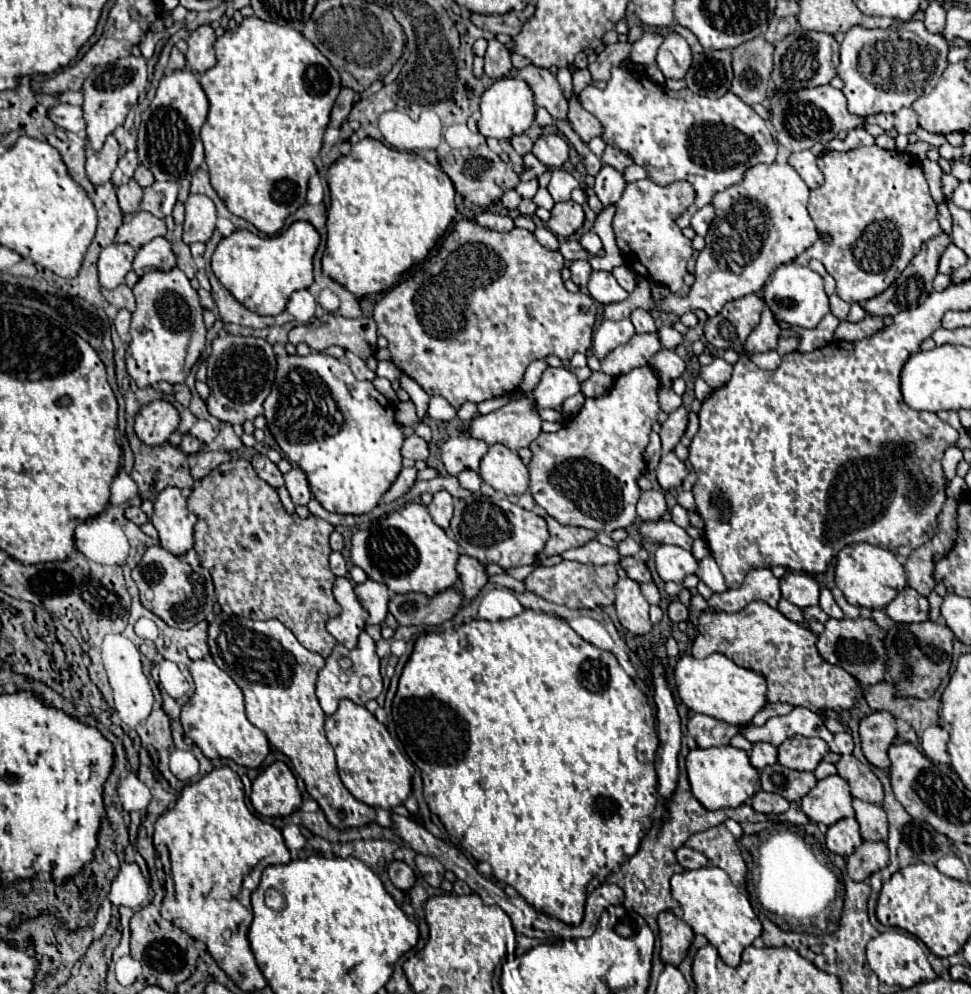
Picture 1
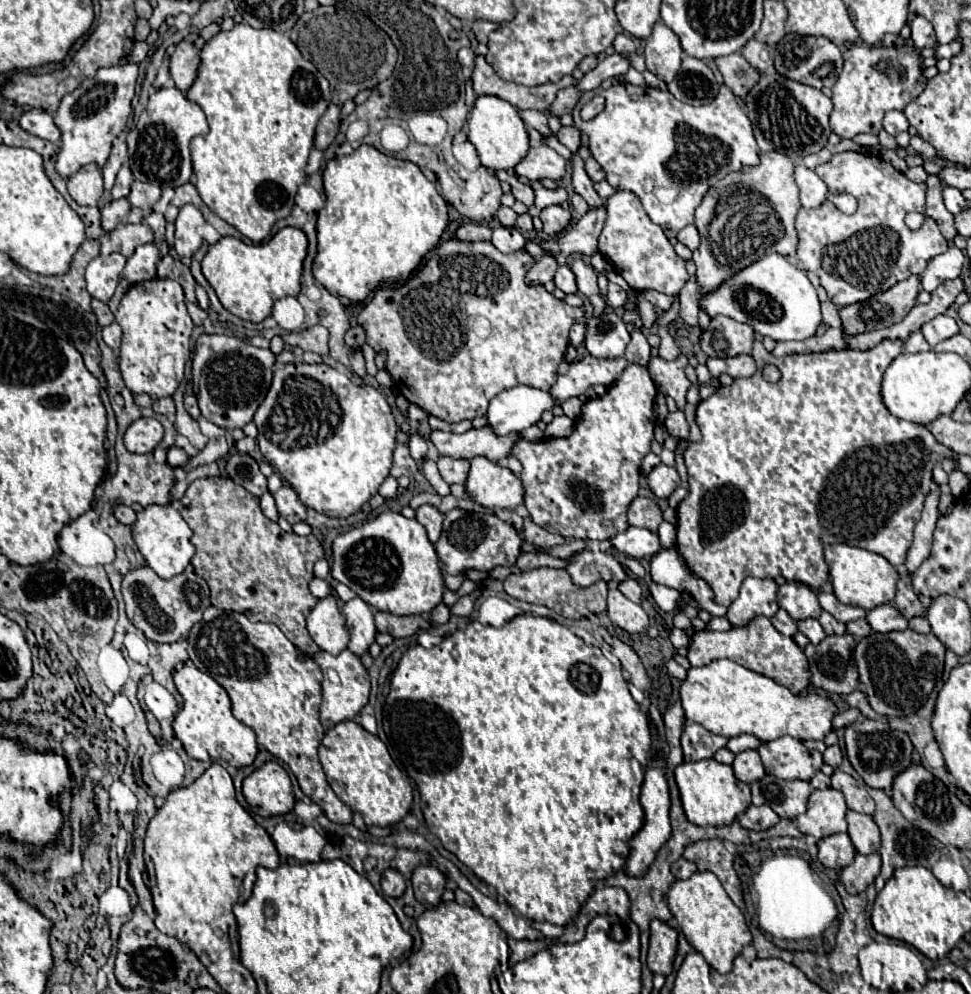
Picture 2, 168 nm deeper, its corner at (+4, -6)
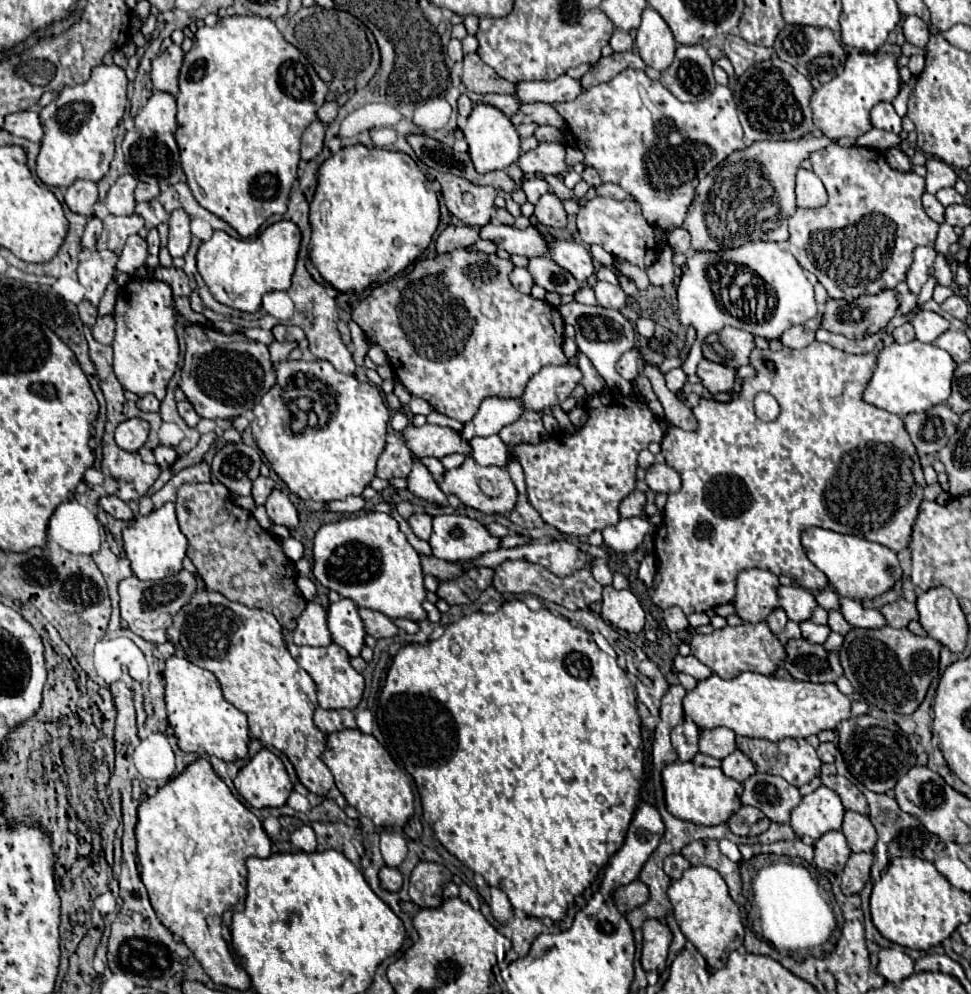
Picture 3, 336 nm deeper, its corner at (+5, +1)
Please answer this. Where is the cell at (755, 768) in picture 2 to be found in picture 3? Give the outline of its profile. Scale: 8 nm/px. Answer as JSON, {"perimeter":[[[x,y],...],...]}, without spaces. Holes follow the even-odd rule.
{"perimeter":[[[737,750],[721,760],[721,770],[723,770],[725,776],[729,776],[737,782],[745,782],[749,776],[753,776],[757,772],[753,768],[751,760],[743,752],[737,752]]]}

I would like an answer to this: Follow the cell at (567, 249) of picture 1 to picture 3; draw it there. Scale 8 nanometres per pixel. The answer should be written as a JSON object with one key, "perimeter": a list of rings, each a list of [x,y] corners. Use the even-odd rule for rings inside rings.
{"perimeter":[[[513,268],[509,274],[511,284],[515,286],[515,290],[519,290],[521,294],[529,294],[531,286],[533,286],[533,278],[529,276],[529,272],[525,272],[525,268]]]}

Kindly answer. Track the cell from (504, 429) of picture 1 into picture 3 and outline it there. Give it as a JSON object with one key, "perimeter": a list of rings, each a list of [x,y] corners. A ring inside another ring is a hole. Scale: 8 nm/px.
{"perimeter":[[[409,424],[401,434],[405,440],[405,446],[419,458],[433,456],[441,460],[443,456],[453,452],[469,454],[467,440],[461,440],[461,436],[457,436],[457,432],[451,428],[433,426],[433,424],[425,424],[417,428]]]}

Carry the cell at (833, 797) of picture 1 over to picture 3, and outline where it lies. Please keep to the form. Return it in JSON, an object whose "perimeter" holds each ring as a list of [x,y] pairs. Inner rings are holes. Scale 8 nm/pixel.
{"perimeter":[[[825,786],[803,796],[801,804],[791,812],[791,828],[795,836],[821,838],[829,830],[841,830],[845,808],[839,796]]]}

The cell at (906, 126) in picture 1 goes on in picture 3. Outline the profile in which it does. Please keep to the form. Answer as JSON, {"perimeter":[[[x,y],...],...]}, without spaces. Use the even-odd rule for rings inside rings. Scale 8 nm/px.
{"perimeter":[[[881,102],[875,108],[871,108],[871,126],[899,134],[901,132],[901,118],[895,114],[895,110],[889,102]]]}

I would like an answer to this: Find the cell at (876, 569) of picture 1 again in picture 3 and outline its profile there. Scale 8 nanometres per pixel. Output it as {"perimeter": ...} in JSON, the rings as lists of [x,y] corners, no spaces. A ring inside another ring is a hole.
{"perimeter":[[[825,528],[803,530],[801,544],[805,548],[807,558],[827,576],[829,584],[841,596],[855,600],[873,600],[889,588],[893,588],[893,584],[903,578],[897,554],[883,544],[869,542],[865,538],[857,538],[851,534],[839,534]]]}

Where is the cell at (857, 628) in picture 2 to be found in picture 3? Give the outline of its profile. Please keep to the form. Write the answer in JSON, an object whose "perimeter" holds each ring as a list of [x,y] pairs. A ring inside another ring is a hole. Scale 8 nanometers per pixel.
{"perimeter":[[[829,610],[827,614],[829,614],[827,626],[829,626],[833,632],[837,632],[837,634],[845,636],[845,634],[851,630],[851,624],[843,618],[843,614],[841,614],[841,612],[837,612],[837,610]]]}

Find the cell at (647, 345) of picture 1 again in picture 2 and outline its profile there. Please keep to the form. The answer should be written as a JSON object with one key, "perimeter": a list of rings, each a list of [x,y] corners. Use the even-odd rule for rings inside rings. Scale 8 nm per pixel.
{"perimeter":[[[592,355],[576,361],[570,365],[570,371],[566,375],[560,375],[558,381],[550,387],[550,393],[562,403],[568,397],[578,397],[584,393],[588,387],[600,383],[610,387],[622,371],[630,365],[626,357],[616,357],[616,359],[596,359]]]}

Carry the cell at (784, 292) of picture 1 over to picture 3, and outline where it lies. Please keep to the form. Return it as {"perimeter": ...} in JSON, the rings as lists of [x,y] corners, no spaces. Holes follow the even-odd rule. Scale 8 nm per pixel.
{"perimeter":[[[747,242],[739,248],[731,248],[731,250],[721,250],[721,252],[691,252],[687,256],[685,262],[687,270],[683,270],[681,282],[677,286],[677,302],[679,302],[679,320],[685,328],[693,326],[695,328],[695,344],[691,350],[697,350],[701,346],[701,342],[711,334],[711,332],[719,332],[725,326],[733,326],[739,330],[745,330],[753,336],[763,336],[765,340],[777,340],[781,338],[781,334],[795,324],[803,324],[809,318],[813,318],[817,314],[817,302],[813,298],[813,284],[805,278],[803,266],[793,258],[791,252],[781,250],[777,242]],[[737,268],[749,268],[751,272],[755,272],[755,276],[751,276],[753,280],[741,288],[739,292],[735,290],[735,294],[731,296],[731,286],[733,286],[733,270],[737,272]]]}

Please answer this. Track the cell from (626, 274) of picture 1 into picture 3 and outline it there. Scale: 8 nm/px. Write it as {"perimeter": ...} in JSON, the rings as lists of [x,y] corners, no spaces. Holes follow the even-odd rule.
{"perimeter":[[[597,282],[595,284],[595,296],[597,296],[597,304],[603,308],[613,308],[613,310],[621,310],[627,306],[629,296],[615,284],[609,282]]]}

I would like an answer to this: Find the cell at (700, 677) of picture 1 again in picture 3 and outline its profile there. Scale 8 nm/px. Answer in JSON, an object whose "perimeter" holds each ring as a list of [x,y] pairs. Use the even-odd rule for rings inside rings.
{"perimeter":[[[743,672],[731,680],[721,680],[713,674],[711,678],[697,682],[697,686],[687,692],[683,710],[685,716],[689,716],[703,730],[725,726],[737,736],[763,738],[769,742],[807,738],[811,734],[819,734],[821,730],[835,730],[841,720],[849,720],[853,716],[851,700],[841,694],[833,682],[813,684],[755,672]]]}

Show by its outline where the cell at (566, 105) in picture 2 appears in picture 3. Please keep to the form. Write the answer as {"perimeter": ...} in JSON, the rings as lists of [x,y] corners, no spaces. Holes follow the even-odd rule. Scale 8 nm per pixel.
{"perimeter":[[[523,104],[511,116],[511,122],[515,126],[535,122],[535,124],[549,124],[555,128],[563,128],[563,124],[565,124],[565,120],[561,120],[561,116],[557,114],[557,110],[551,104]]]}

